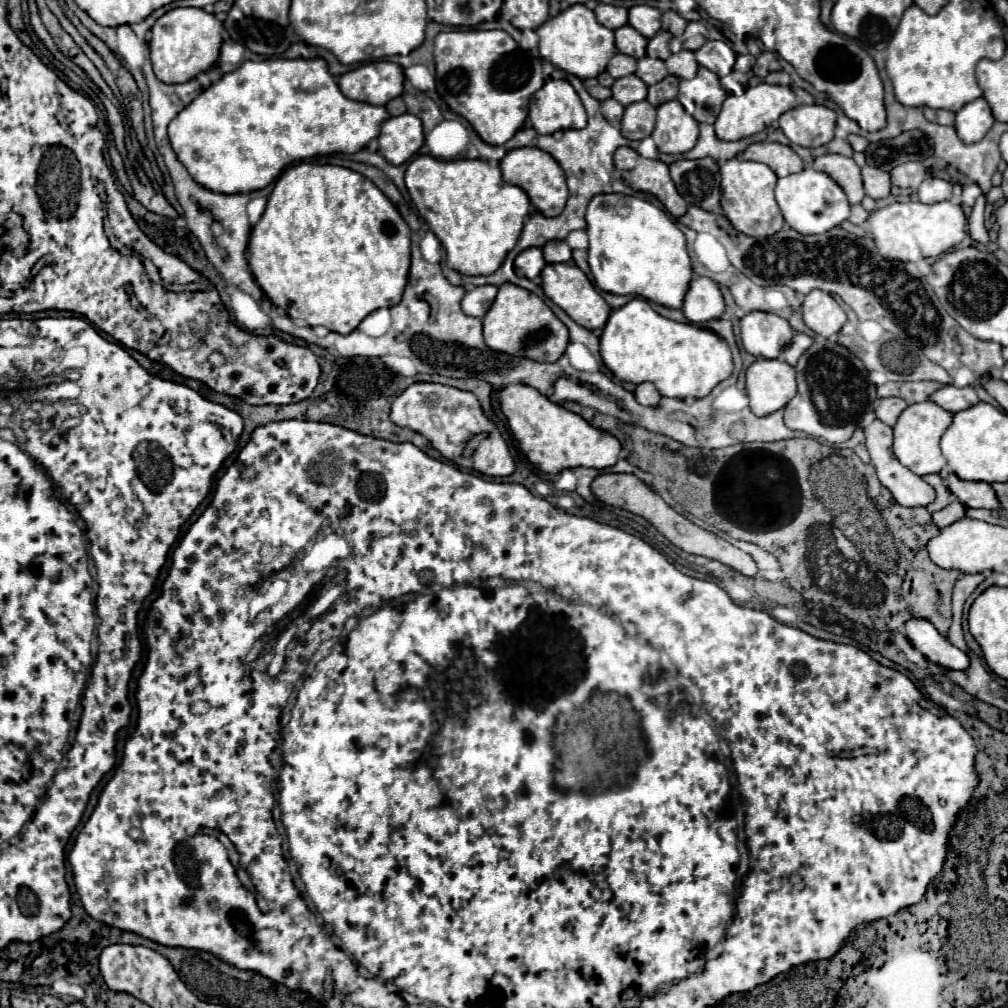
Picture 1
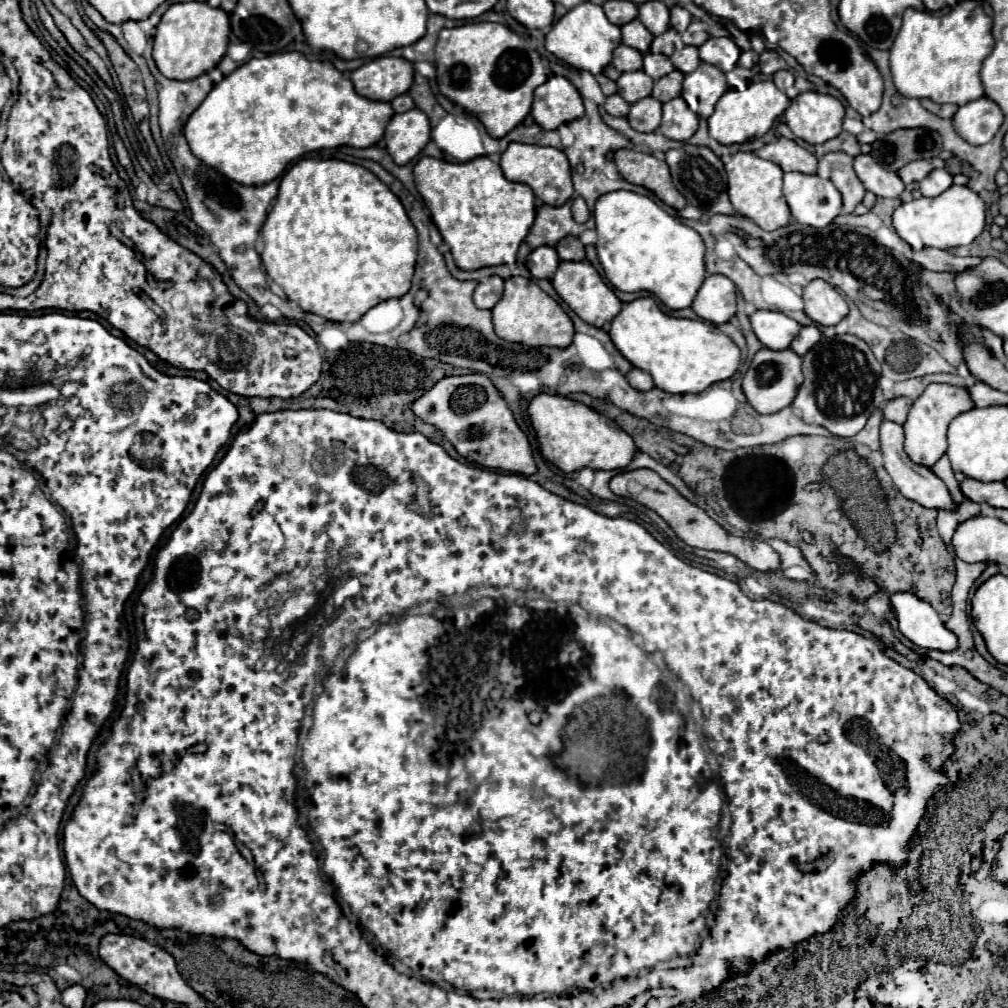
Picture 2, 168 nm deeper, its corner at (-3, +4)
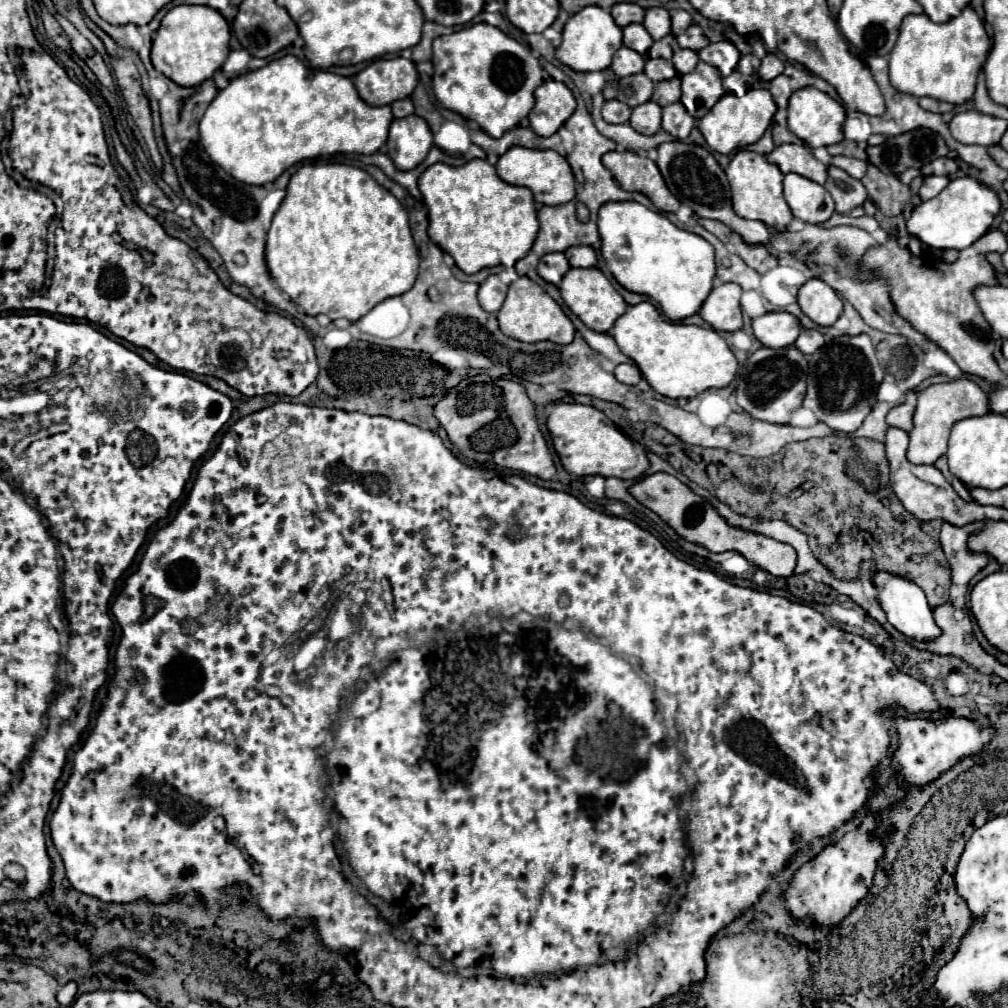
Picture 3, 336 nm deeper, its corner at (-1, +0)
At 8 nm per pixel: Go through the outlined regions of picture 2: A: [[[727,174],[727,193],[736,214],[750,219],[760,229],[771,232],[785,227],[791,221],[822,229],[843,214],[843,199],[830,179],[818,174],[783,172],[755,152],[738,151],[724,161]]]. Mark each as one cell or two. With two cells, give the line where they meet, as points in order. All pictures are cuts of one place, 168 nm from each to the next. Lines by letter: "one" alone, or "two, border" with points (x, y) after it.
A: two, border (783, 172), (782, 193), (792, 220)

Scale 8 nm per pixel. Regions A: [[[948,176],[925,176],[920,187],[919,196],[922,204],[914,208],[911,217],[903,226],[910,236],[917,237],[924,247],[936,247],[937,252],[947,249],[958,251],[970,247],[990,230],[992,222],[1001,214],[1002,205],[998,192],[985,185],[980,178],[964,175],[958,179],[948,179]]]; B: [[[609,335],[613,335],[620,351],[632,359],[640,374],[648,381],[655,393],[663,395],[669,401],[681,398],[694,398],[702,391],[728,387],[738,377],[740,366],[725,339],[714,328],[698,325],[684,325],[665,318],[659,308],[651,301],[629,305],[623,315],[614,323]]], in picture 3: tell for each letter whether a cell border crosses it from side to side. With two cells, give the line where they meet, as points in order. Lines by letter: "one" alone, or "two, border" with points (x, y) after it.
A: two, border (950, 180), (937, 194), (922, 202)
B: one

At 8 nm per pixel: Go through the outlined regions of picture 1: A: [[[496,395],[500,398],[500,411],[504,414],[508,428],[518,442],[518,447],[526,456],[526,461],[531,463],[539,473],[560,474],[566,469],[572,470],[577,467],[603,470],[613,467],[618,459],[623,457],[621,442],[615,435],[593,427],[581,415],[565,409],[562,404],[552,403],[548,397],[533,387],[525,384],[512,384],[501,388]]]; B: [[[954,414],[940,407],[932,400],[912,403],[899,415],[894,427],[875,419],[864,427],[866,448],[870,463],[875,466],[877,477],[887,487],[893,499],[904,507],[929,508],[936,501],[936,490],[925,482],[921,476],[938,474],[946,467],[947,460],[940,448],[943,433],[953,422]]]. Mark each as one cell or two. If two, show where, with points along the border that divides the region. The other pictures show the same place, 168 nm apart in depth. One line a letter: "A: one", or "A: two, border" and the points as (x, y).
A: one
B: two, border (892, 427), (892, 451), (894, 456), (920, 476)

